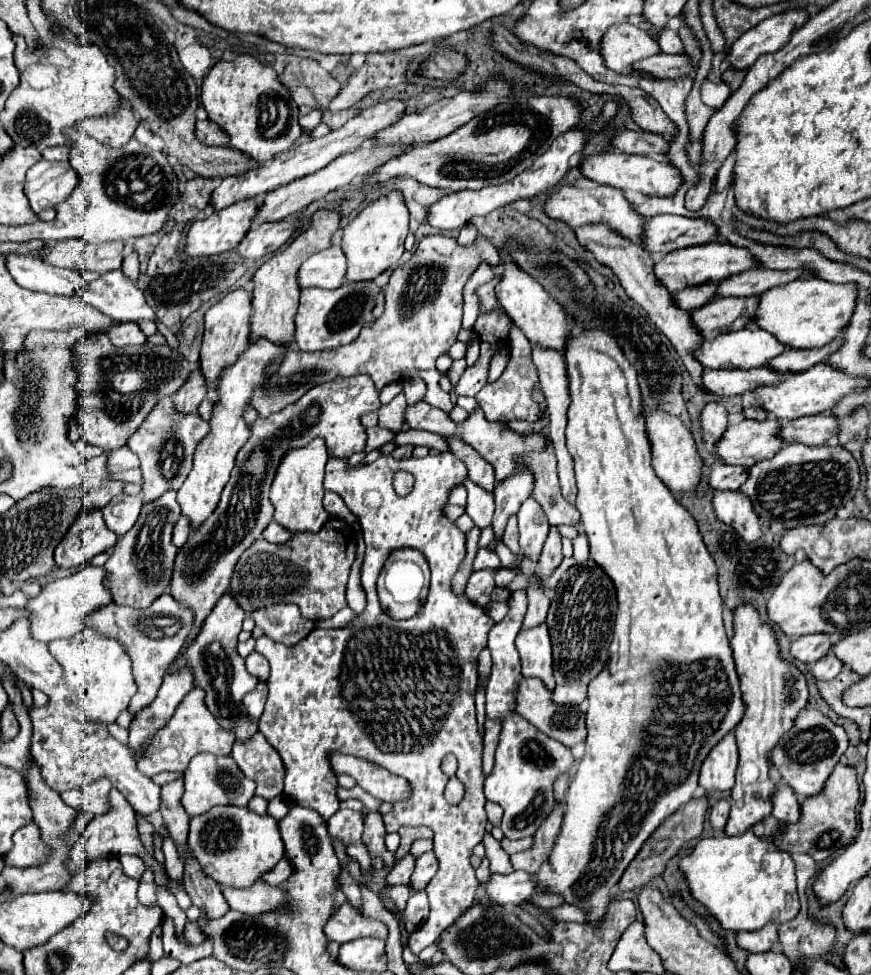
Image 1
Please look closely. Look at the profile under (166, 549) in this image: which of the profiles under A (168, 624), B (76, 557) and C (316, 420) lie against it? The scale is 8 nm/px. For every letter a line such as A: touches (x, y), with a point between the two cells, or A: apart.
A: touches (139, 607)
B: touches (114, 544)
C: touches (172, 569)

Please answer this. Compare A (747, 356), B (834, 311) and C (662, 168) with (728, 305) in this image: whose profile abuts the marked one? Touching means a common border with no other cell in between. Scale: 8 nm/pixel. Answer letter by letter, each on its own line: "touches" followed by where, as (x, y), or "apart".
A: touches (730, 332)
B: touches (756, 310)
C: apart

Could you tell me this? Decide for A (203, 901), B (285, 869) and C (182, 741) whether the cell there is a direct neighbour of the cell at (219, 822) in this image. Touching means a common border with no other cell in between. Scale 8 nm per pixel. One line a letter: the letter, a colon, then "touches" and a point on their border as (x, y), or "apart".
A: touches (206, 874)
B: touches (272, 868)
C: apart

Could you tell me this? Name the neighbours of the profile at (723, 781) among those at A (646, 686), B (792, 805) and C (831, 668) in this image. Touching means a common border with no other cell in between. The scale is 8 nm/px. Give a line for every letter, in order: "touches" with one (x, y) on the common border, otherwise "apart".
A: touches (707, 756)
B: apart
C: apart

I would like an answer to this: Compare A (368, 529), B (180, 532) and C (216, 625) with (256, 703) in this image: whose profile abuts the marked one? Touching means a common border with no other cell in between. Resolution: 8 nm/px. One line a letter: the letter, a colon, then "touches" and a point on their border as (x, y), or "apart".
A: touches (265, 701)
B: apart
C: touches (245, 706)

